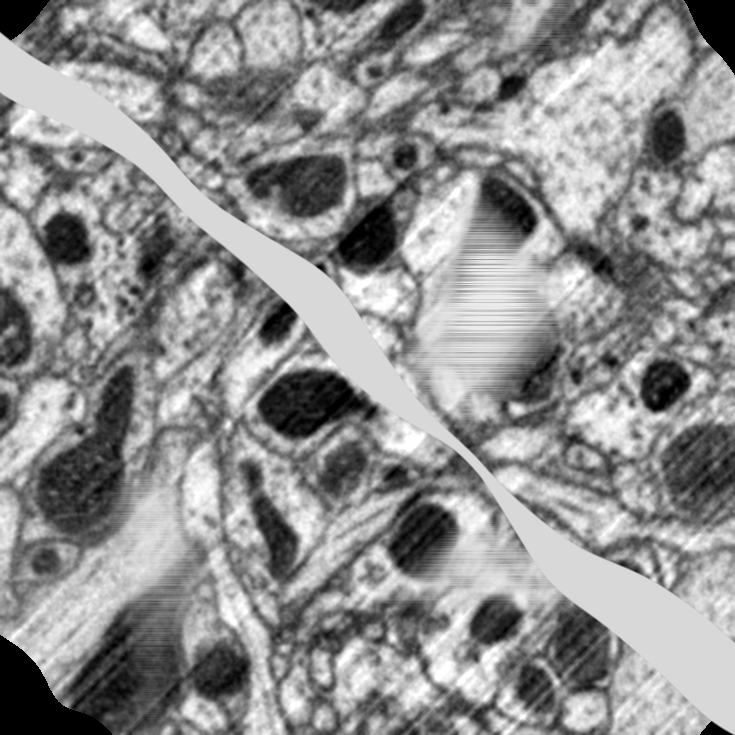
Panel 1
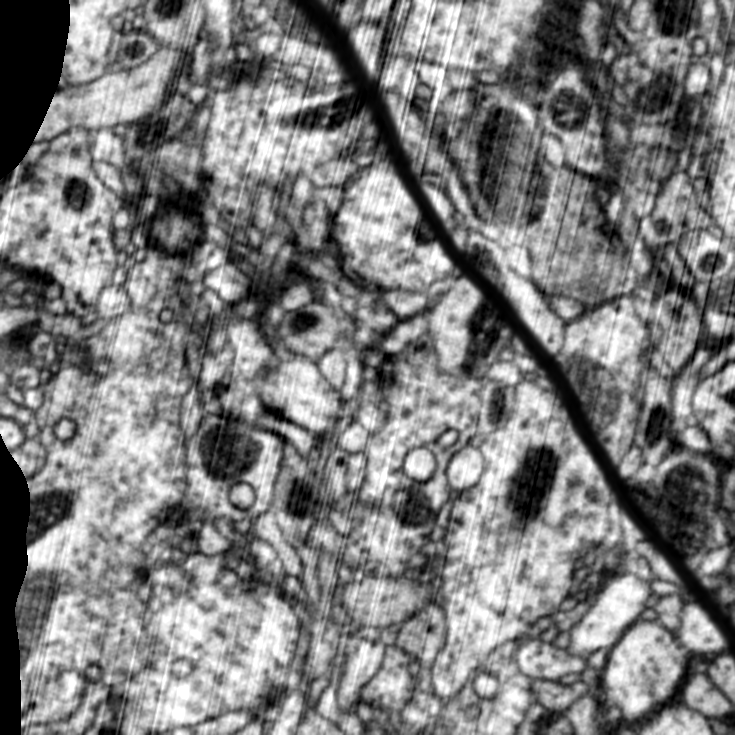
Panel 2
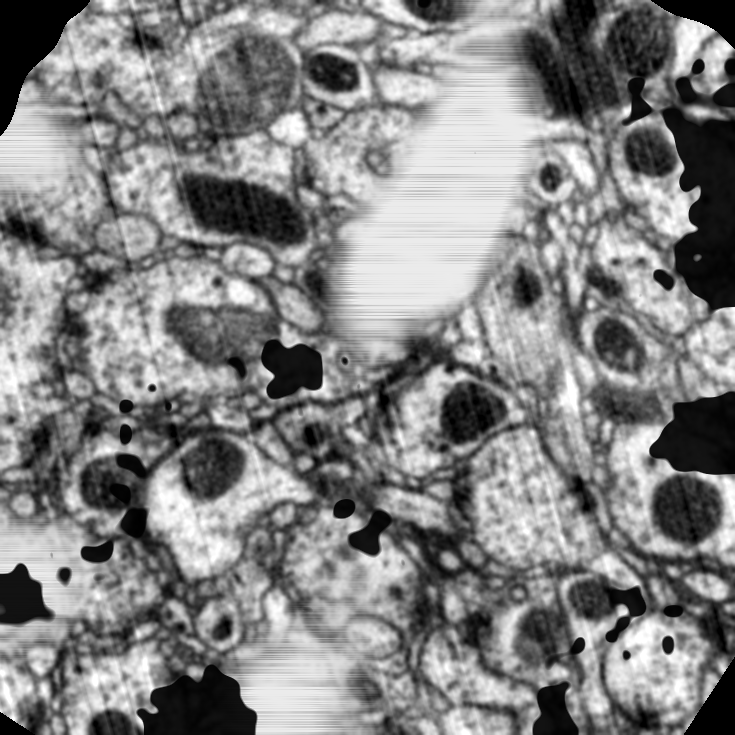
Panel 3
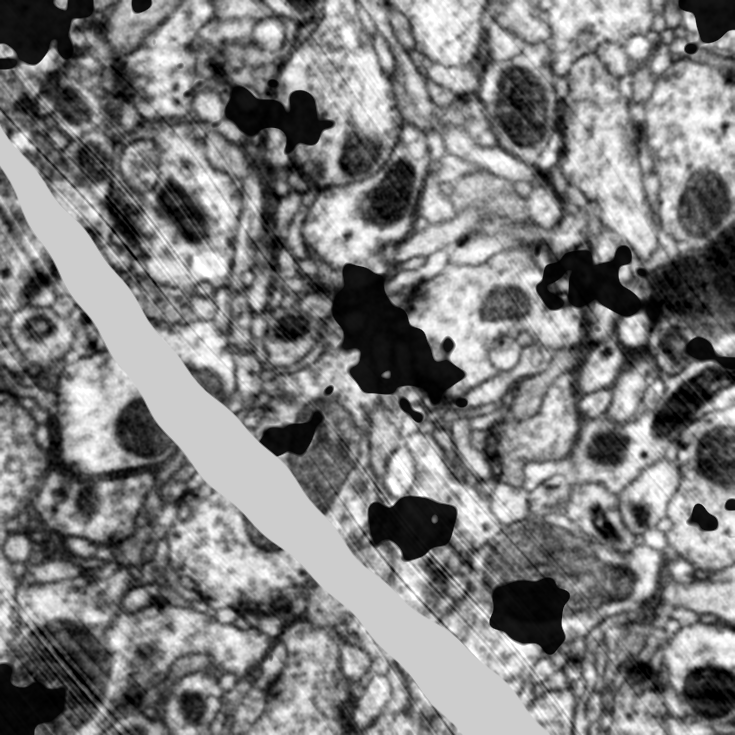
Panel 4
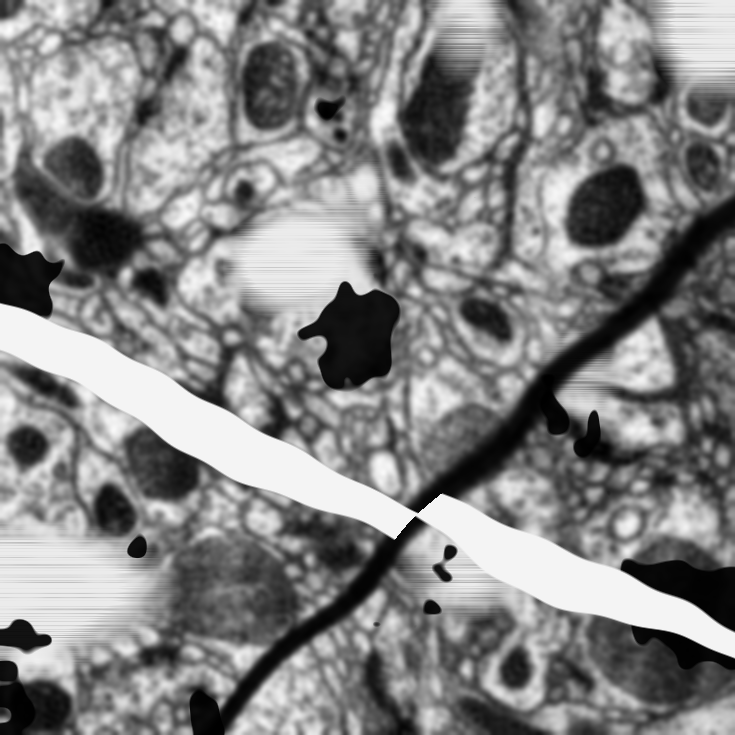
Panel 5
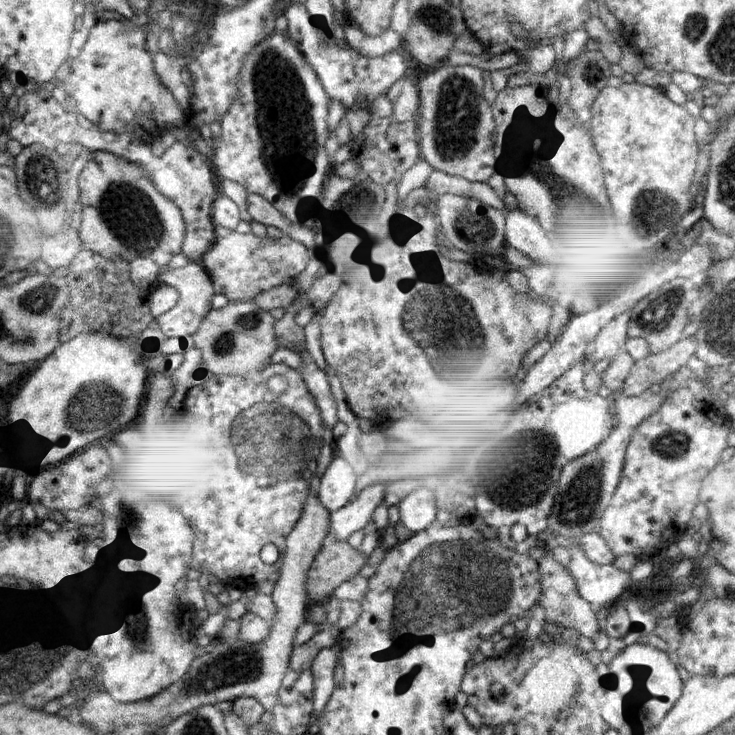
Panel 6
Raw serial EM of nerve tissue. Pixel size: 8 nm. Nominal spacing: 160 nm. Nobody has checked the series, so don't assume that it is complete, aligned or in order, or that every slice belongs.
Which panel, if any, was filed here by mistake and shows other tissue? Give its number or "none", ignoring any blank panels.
1

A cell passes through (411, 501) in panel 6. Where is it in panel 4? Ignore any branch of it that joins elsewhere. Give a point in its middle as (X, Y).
(510, 504)

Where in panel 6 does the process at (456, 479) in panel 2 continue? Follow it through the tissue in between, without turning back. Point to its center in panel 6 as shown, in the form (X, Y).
(338, 487)

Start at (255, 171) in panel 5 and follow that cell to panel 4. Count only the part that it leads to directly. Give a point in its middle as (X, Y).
(547, 208)

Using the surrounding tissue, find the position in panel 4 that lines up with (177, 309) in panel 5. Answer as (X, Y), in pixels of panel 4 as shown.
(597, 342)

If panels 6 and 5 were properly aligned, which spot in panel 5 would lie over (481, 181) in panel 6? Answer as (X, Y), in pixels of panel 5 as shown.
(245, 142)

